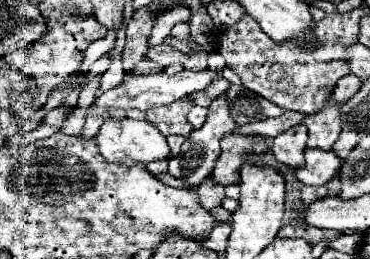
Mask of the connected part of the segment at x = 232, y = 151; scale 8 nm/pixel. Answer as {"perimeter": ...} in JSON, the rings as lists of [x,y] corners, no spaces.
{"perimeter":[[[237,132],[227,134],[221,140],[221,154],[211,170],[211,180],[221,186],[239,182],[239,166],[243,160],[257,156],[261,158],[267,152],[269,140],[265,136],[241,136]]]}

